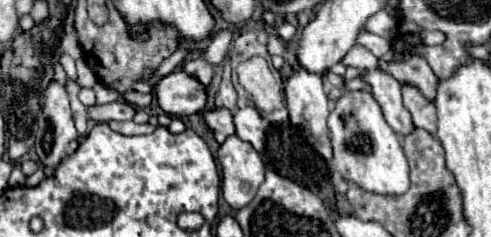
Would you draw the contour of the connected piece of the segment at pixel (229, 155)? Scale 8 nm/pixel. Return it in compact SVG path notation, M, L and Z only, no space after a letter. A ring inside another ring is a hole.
M228 136L218 150L218 160L224 174L222 178L224 200L234 210L244 208L256 196L264 180L262 157L238 136Z

